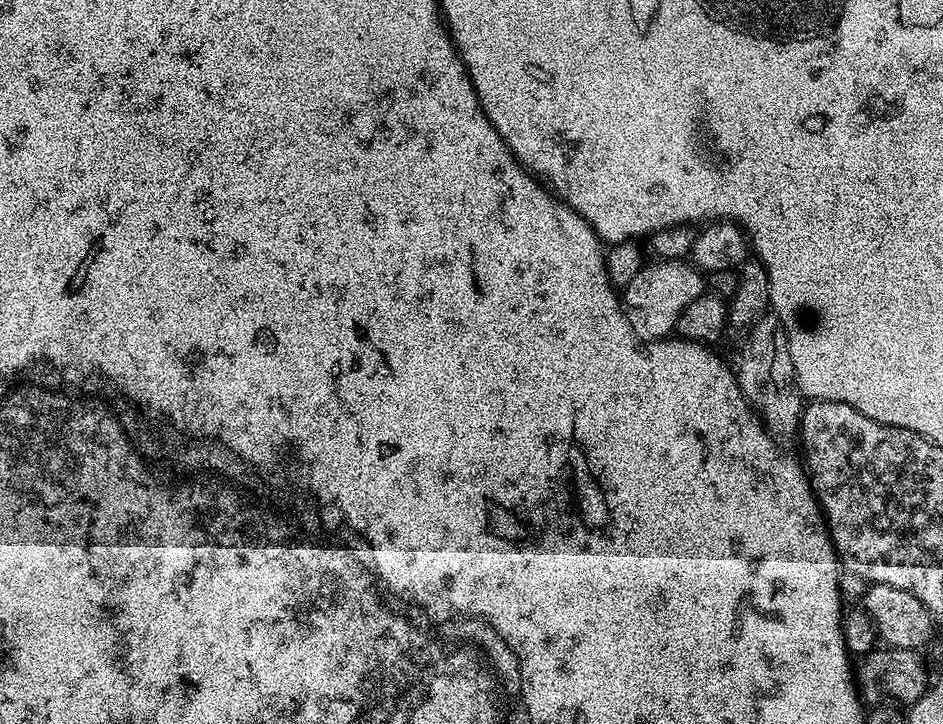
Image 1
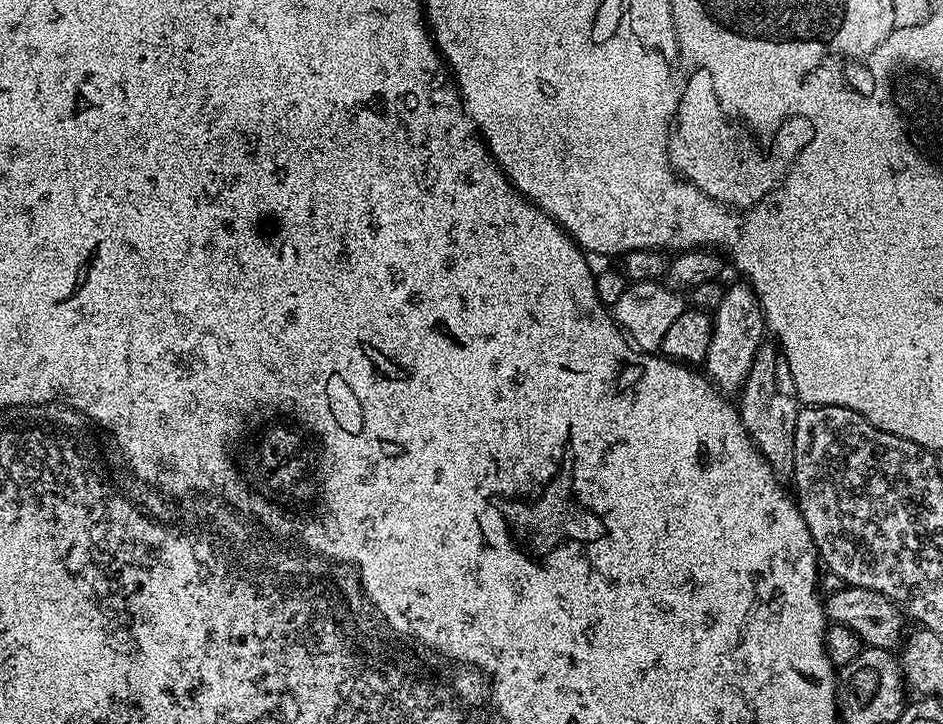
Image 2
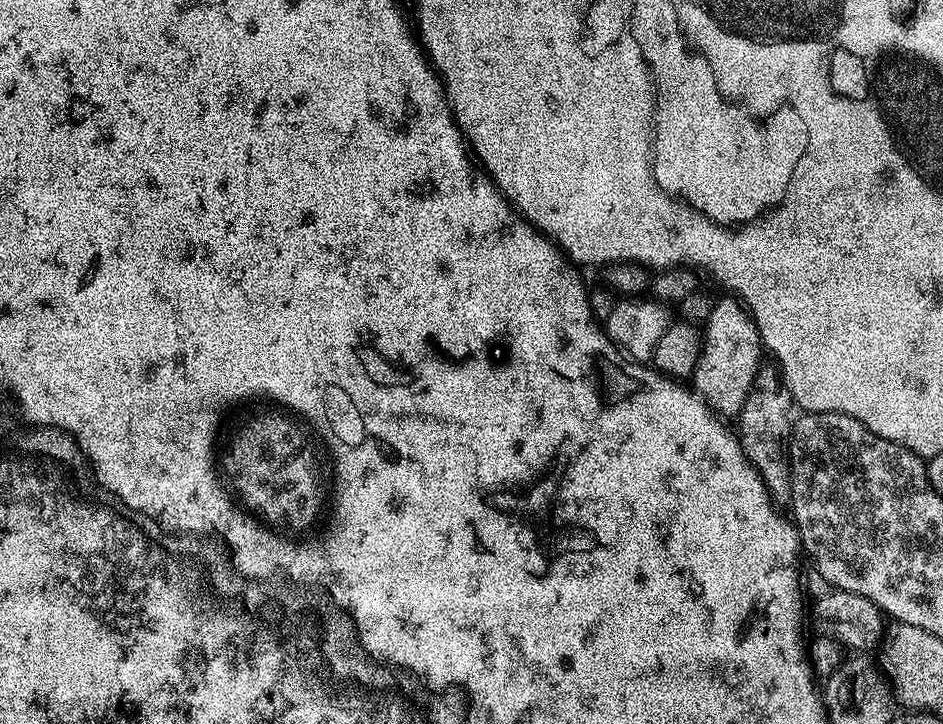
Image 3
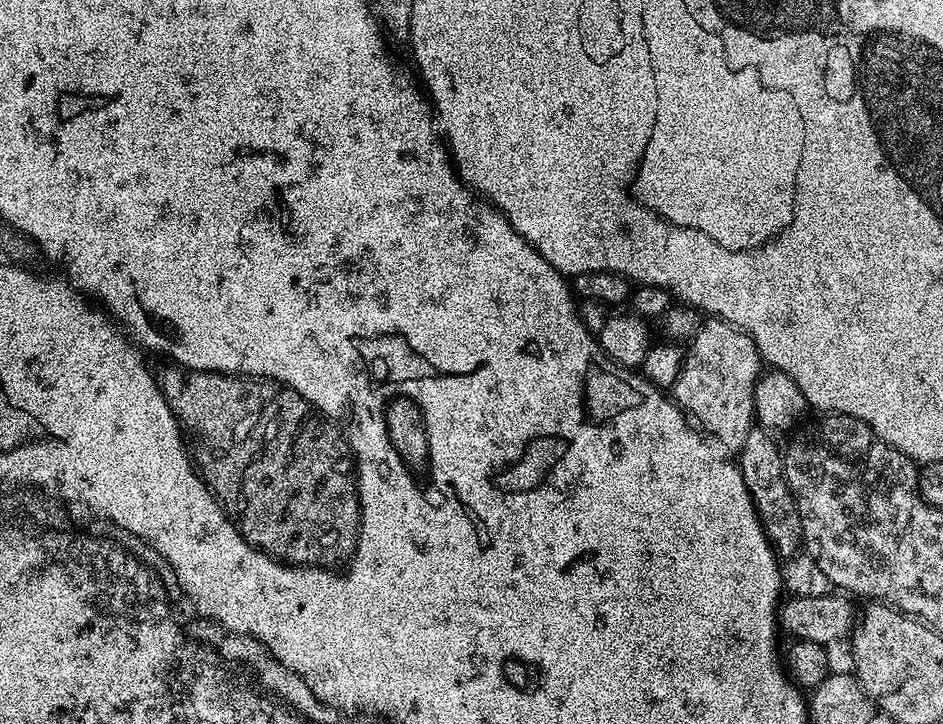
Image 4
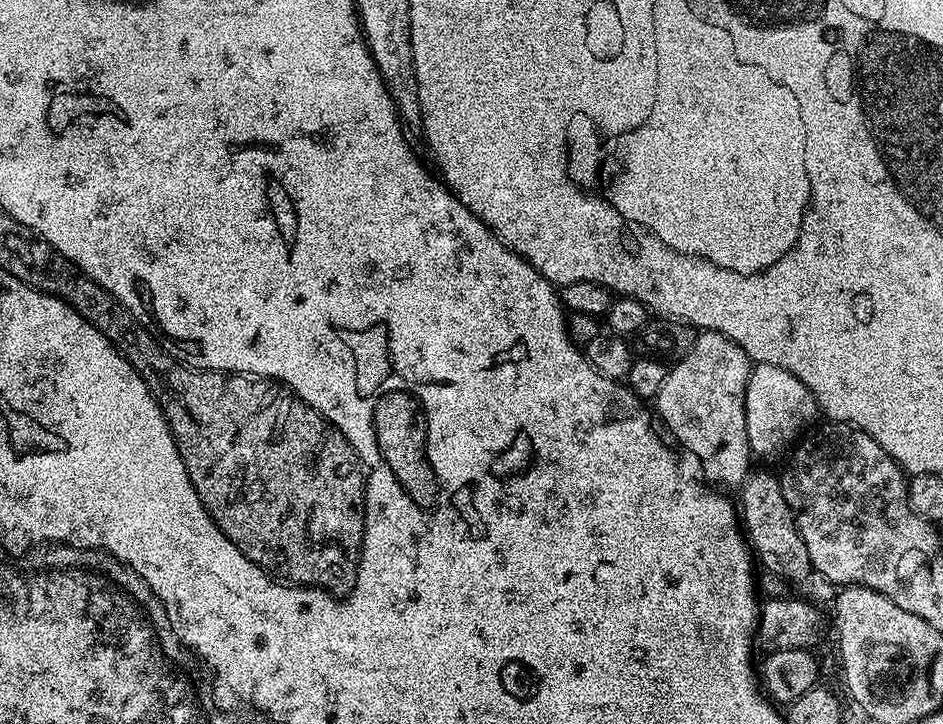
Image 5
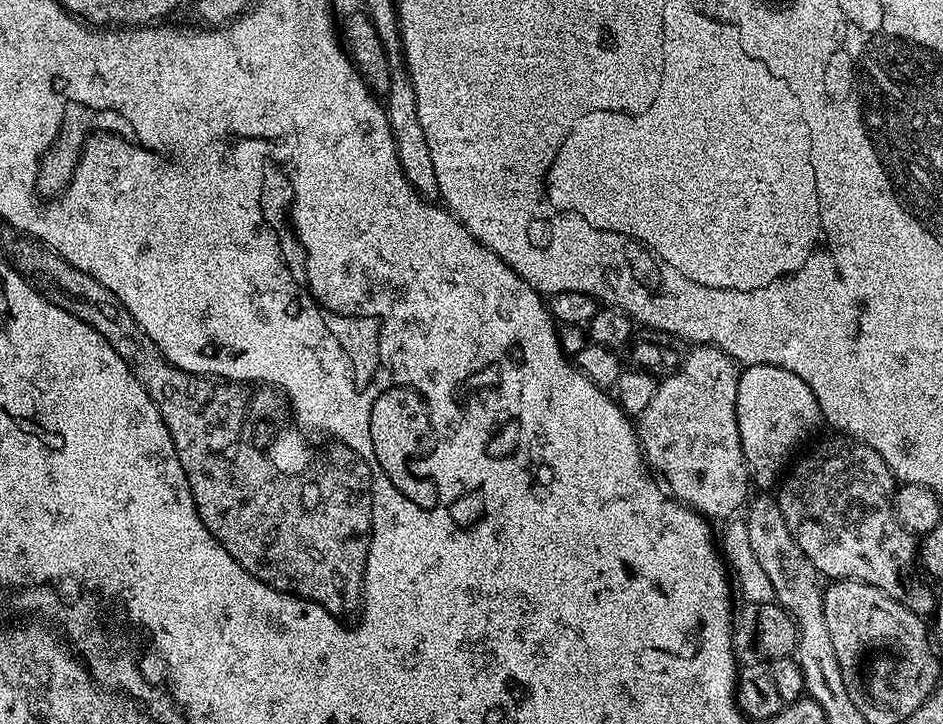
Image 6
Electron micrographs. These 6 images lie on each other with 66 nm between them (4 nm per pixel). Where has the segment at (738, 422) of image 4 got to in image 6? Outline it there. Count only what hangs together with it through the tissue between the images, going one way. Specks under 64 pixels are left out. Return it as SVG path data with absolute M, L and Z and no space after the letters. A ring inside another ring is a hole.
M693 347L685 355L679 369L668 373L657 383L656 393L650 399L650 404L640 412L634 424L640 451L644 453L644 463L663 481L667 491L681 504L688 505L701 516L713 521L720 520L719 522L735 517L739 513L736 511L740 507L741 511L749 499L750 473L742 454L742 438L738 434L736 413L740 374L741 369L736 361L720 348Z

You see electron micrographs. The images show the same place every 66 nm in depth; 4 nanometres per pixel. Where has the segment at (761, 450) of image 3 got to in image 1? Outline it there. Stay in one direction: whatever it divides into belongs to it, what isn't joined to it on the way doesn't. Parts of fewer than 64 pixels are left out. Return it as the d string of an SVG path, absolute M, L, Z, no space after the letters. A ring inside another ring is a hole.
M765 314L747 329L746 334L748 337L740 352L740 368L735 369L736 383L744 391L748 405L759 416L773 440L795 441L800 431L802 393L794 374L794 361L790 359L786 330L775 314Z

